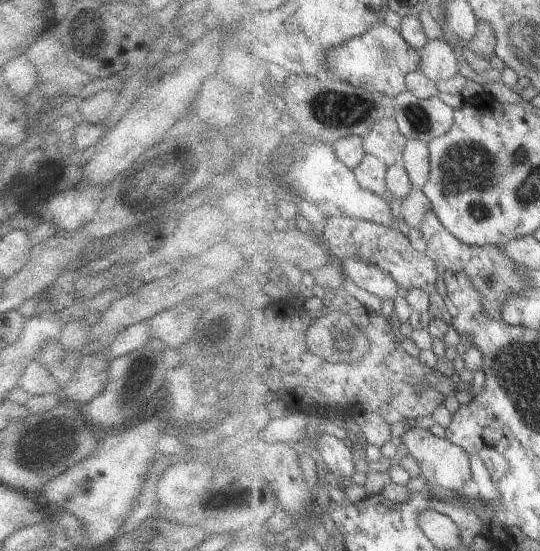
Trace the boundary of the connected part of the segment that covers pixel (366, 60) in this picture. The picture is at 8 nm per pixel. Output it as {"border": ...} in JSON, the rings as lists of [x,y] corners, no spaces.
{"border":[[[386,24],[372,28],[372,32],[368,32],[366,36],[342,44],[342,48],[334,48],[328,56],[328,64],[338,78],[395,98],[408,90],[408,75],[420,70],[422,62],[421,52],[404,38],[403,32]]]}

